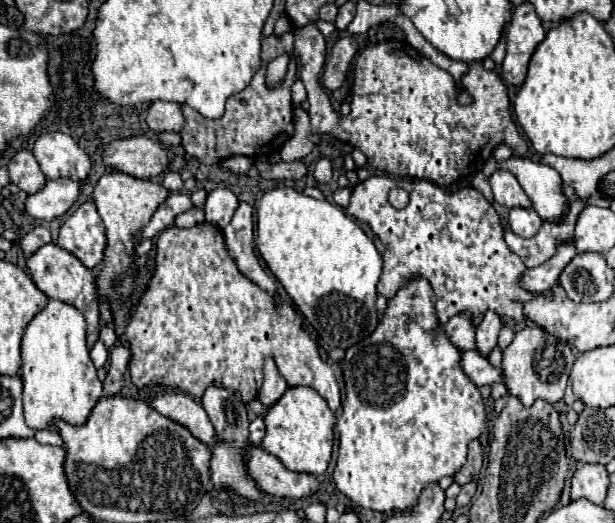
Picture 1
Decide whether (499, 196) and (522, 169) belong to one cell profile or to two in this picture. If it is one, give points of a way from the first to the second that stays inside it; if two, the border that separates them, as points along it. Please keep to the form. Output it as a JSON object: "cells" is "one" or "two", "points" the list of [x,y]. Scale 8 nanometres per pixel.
{"cells":"two","points":[[489,178],[496,169],[508,170],[508,172],[514,174],[523,191],[530,198],[533,208]]}

